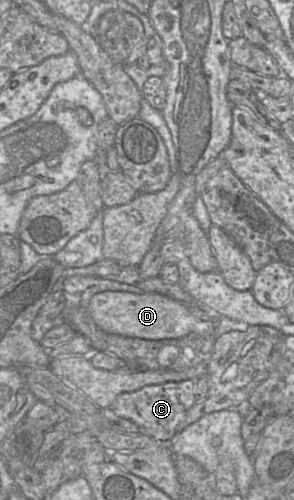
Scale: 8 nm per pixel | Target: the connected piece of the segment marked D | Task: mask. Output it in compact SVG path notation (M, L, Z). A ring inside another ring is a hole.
M100 292L91 298L89 311L96 325L104 332L124 337L164 340L182 338L191 333L213 335L212 320L202 320L187 305L157 293Z

